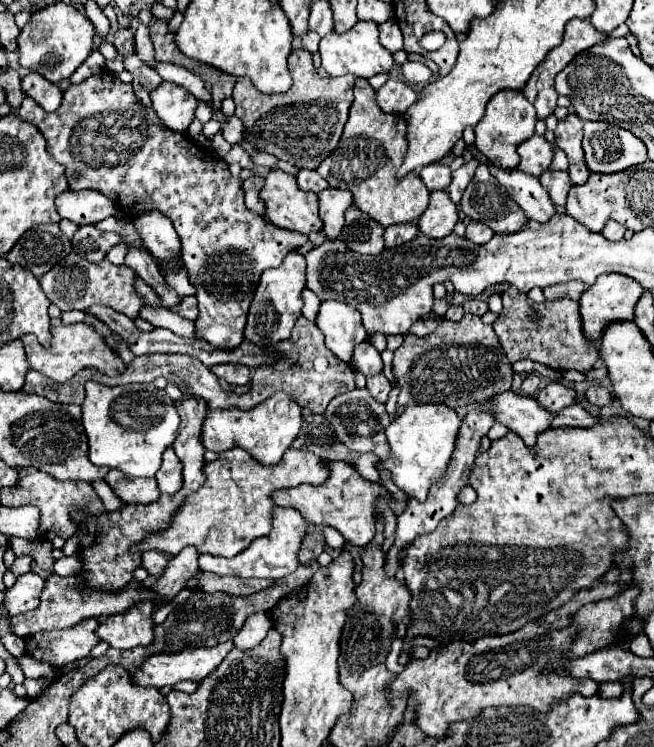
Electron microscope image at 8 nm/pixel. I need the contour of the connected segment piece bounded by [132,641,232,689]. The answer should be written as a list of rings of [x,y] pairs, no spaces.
[[[232,641],[220,643],[210,649],[202,647],[202,649],[186,649],[186,651],[178,651],[178,653],[154,653],[142,663],[142,667],[138,667],[132,673],[132,681],[134,681],[134,685],[156,687],[156,689],[162,689],[166,685],[176,685],[178,681],[184,681],[184,679],[200,683],[206,677],[206,673],[210,673],[212,669],[216,669],[222,663],[222,659],[226,657],[226,653],[230,649],[232,649]]]

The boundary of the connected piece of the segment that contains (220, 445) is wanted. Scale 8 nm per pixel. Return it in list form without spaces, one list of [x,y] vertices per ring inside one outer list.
[[[274,393],[272,397],[268,397],[266,401],[262,401],[260,405],[248,411],[242,411],[236,407],[210,411],[202,423],[200,441],[204,449],[216,451],[216,453],[240,447],[248,451],[258,463],[276,465],[282,459],[284,451],[292,445],[294,437],[300,431],[300,425],[302,425],[302,407],[290,395]]]

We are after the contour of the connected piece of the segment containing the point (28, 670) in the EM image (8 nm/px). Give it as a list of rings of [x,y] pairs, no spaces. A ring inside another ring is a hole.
[[[26,653],[16,657],[16,663],[22,667],[26,679],[44,679],[44,681],[50,681],[50,679],[56,677],[56,671],[48,663],[36,661],[36,659],[28,657]]]

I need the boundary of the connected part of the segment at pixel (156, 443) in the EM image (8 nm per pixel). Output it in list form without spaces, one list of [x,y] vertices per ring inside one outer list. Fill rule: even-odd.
[[[96,381],[86,383],[82,423],[88,435],[88,455],[94,465],[120,469],[128,477],[154,477],[162,465],[162,453],[174,443],[180,415],[174,399],[154,383],[128,383],[108,387]]]

